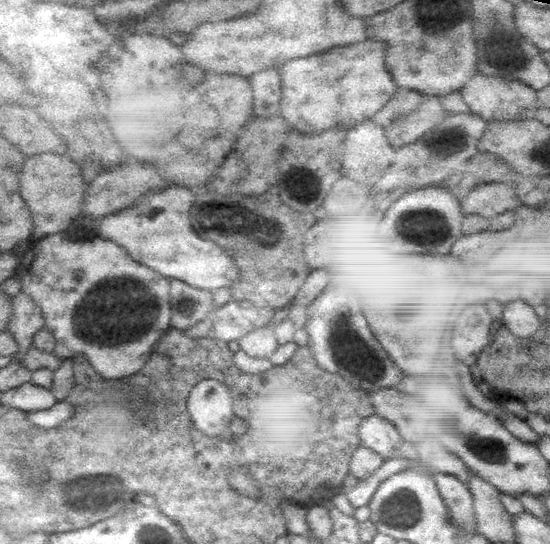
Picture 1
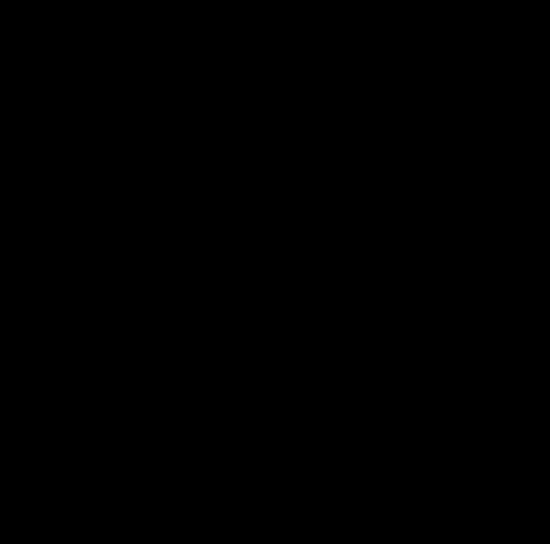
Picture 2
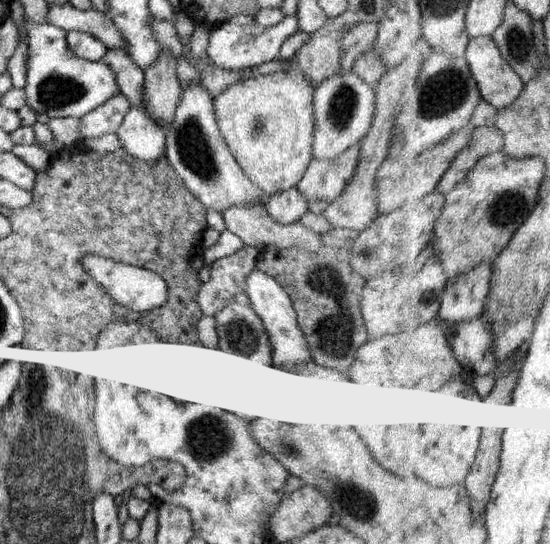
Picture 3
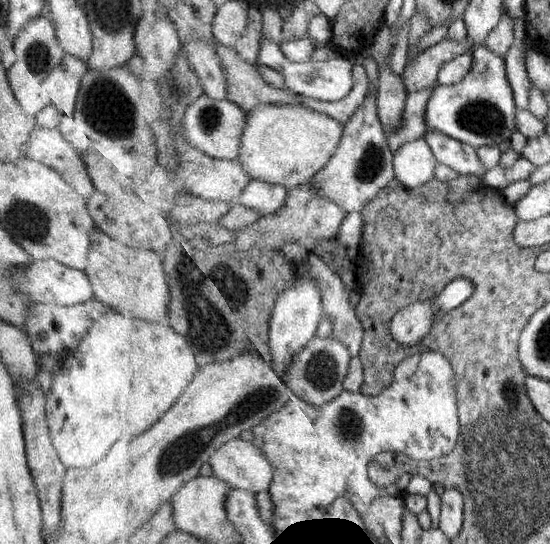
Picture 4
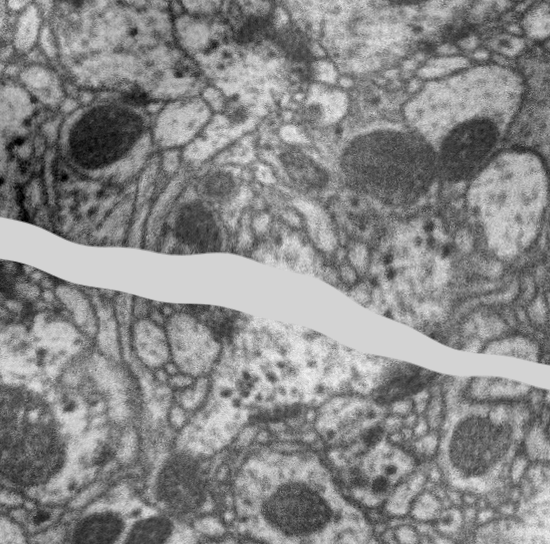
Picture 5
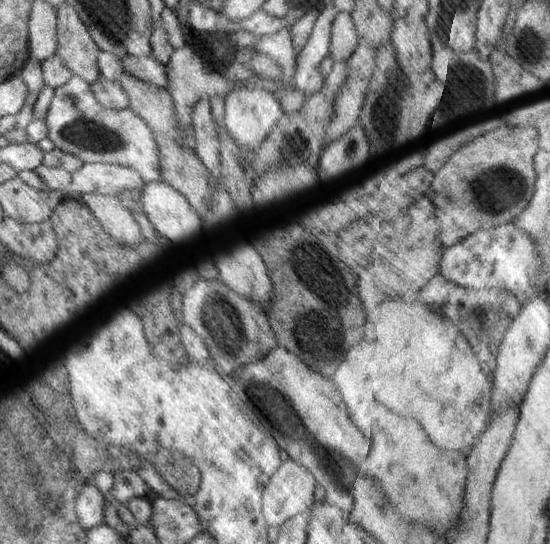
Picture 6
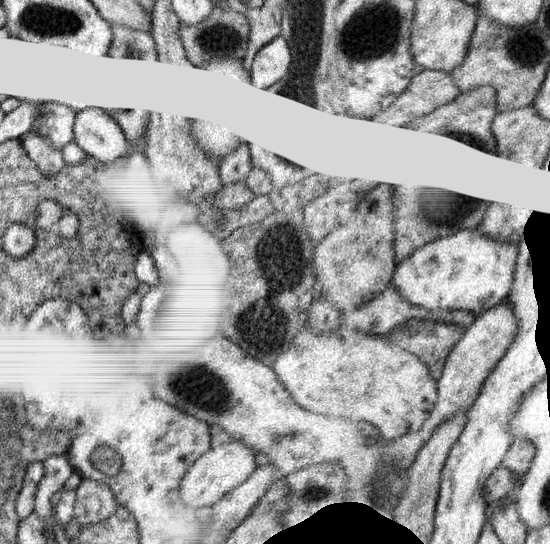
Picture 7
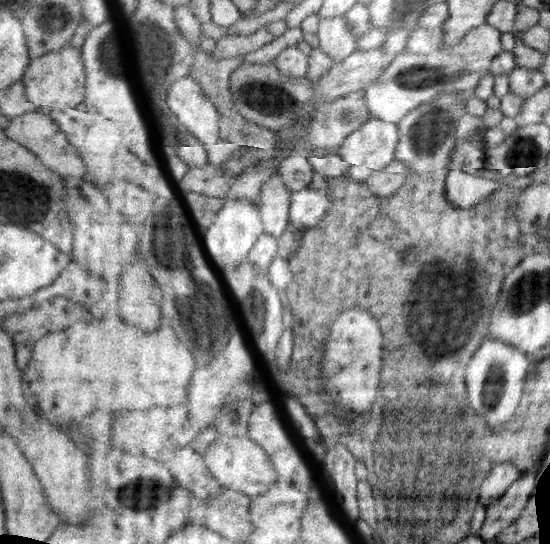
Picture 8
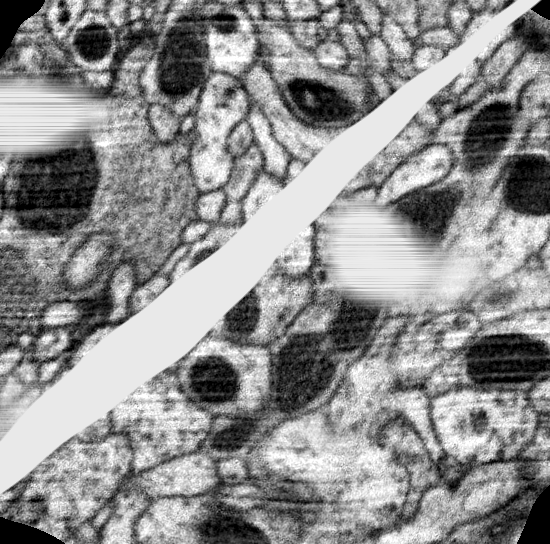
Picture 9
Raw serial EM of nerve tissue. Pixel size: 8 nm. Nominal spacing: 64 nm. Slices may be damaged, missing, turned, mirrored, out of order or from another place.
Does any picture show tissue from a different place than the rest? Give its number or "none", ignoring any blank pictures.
5

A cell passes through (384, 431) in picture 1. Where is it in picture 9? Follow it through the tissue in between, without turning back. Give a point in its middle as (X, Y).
(223, 102)

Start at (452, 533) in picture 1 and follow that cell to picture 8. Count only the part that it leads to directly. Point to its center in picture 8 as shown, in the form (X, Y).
(409, 81)

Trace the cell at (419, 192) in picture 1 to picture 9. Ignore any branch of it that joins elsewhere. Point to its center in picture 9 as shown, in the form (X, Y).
(433, 165)

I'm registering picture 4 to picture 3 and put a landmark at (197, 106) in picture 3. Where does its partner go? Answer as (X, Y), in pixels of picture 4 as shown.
(364, 130)

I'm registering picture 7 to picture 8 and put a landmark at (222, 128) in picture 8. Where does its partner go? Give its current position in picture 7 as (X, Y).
(249, 77)

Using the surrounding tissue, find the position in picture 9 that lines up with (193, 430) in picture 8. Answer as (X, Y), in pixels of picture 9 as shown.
(247, 471)

